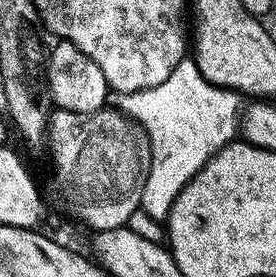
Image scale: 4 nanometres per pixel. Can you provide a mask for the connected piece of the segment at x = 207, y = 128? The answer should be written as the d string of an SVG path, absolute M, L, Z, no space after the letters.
M187 56L172 68L172 76L164 80L164 84L156 84L152 88L144 88L136 92L120 94L111 93L108 98L109 105L119 110L148 132L152 160L148 180L144 180L144 192L142 193L141 213L147 214L154 222L165 223L169 216L173 202L180 196L181 190L196 176L214 154L224 149L226 145L235 141L239 133L240 117L239 95L233 90L226 90L216 84L209 83L201 75L193 57Z

